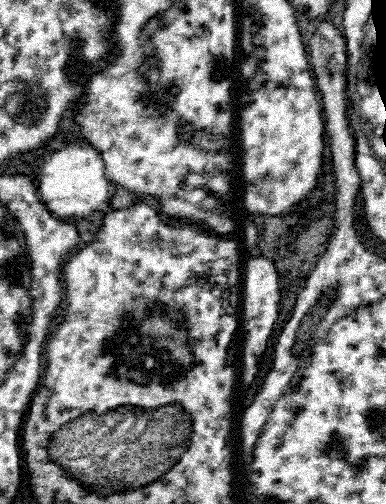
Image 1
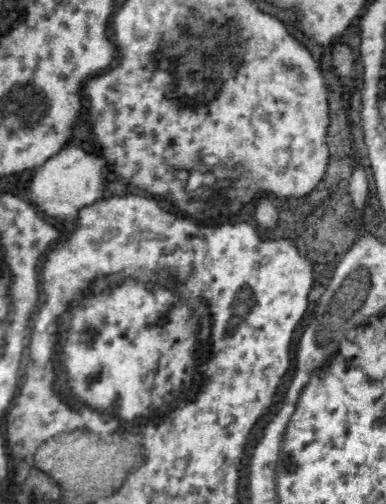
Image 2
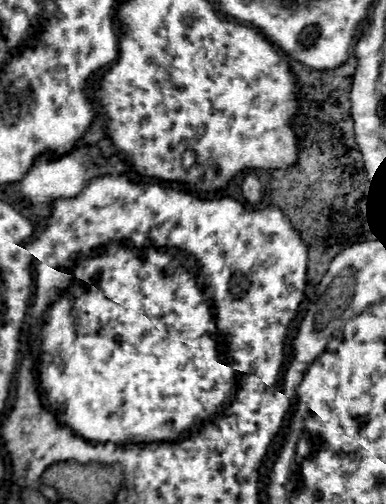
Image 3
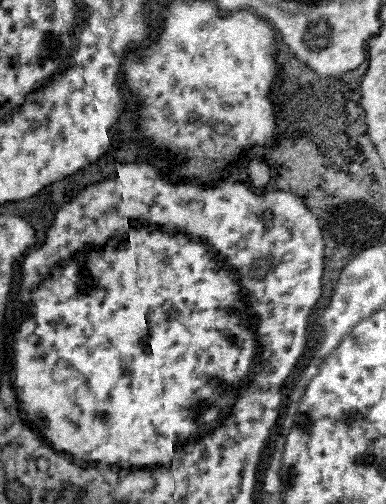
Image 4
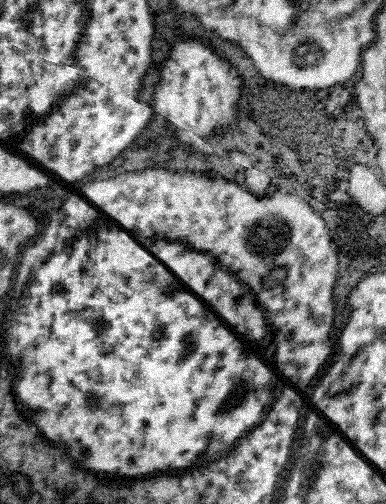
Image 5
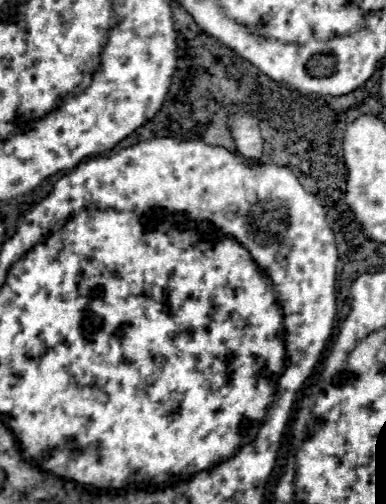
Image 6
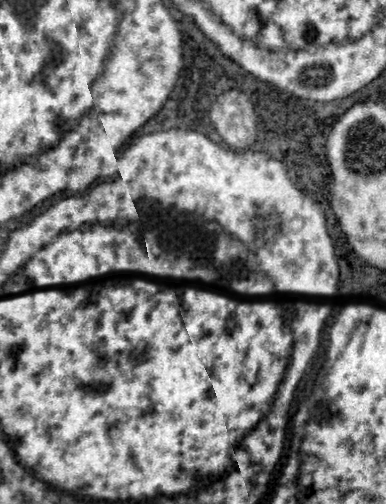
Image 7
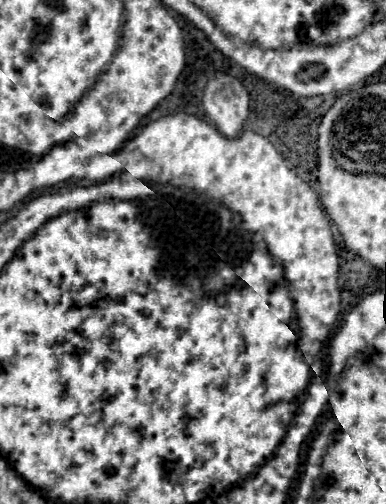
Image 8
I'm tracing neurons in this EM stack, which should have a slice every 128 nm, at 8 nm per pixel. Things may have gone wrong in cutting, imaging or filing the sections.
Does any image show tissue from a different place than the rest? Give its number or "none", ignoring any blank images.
none

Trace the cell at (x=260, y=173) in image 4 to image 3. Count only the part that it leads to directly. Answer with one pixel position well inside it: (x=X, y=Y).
(x=253, y=191)

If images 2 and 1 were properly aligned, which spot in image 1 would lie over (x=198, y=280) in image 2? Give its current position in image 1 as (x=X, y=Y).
(x=214, y=279)

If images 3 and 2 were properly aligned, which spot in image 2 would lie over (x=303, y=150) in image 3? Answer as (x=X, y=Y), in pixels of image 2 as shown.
(x=314, y=154)

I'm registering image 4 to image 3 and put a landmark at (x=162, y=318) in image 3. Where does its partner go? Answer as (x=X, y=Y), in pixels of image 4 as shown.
(x=175, y=314)

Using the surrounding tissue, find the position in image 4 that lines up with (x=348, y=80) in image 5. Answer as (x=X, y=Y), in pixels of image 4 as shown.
(x=359, y=74)

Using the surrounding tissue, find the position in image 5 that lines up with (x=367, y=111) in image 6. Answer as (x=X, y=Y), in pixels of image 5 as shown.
(x=354, y=110)

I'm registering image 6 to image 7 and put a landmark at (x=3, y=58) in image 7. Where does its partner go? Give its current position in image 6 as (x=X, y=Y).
(x=1, y=43)

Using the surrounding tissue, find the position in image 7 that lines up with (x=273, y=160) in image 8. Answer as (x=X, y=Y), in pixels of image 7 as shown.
(x=276, y=171)

